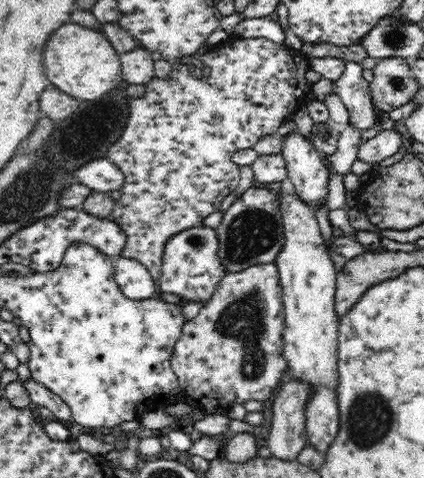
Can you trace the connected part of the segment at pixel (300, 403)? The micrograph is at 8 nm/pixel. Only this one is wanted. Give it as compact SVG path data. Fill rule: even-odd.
M293 377L280 387L278 395L272 401L272 424L267 444L272 451L272 457L288 461L296 460L298 453L309 445L305 409L312 396L313 389L311 389L309 381L303 381L303 379Z

